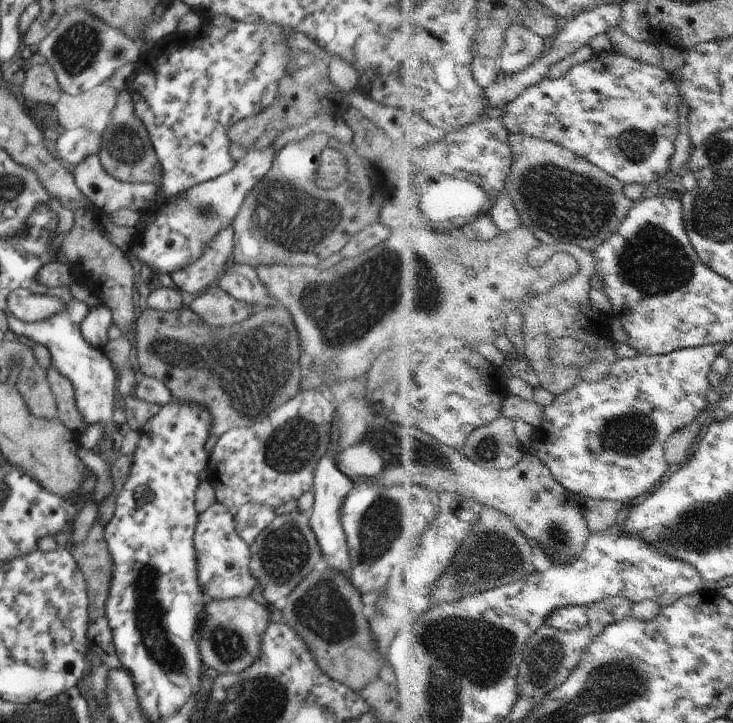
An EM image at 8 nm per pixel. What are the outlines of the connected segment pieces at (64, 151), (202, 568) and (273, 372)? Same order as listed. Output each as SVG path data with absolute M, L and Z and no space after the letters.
M76 128L60 132L55 143L59 159L71 165L80 164L86 156L98 155L102 148L102 133L90 132L86 128Z
M217 501L199 514L194 532L194 546L198 552L198 584L208 599L245 598L258 585L258 580L250 574L249 545L236 533L233 516L233 512Z
M278 304L268 305L243 322L218 328L216 332L200 324L200 330L194 334L192 322L194 313L187 305L178 311L154 311L148 307L144 312L138 312L135 331L136 361L146 377L156 378L168 388L170 401L178 400L190 404L194 402L208 410L212 426L210 437L206 438L205 452L210 454L216 442L228 430L236 426L250 427L254 423L262 422L270 412L298 394L299 382L303 378L303 355L293 317L285 307Z

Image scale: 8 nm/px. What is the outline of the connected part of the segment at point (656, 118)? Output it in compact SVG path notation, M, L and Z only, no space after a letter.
M622 50L597 52L584 64L576 64L564 78L544 78L518 96L502 118L510 133L524 133L562 144L590 162L618 176L624 183L654 184L671 175L670 166L680 136L680 106L684 98L673 75L662 67L634 60Z

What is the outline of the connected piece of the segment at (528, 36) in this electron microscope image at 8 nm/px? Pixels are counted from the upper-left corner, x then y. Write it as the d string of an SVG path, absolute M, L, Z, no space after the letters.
M516 22L506 36L506 47L498 59L500 70L508 76L520 74L534 65L543 55L549 40Z

